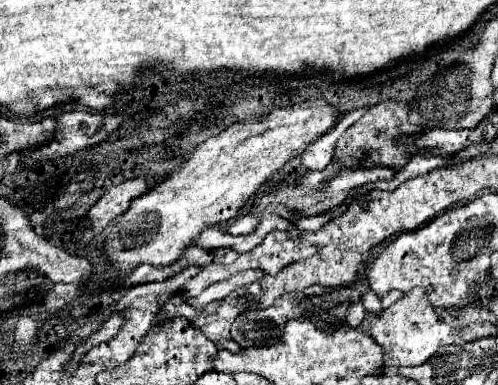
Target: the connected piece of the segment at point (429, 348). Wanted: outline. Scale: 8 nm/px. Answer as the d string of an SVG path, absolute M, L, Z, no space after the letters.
M414 288L406 292L398 302L394 302L390 308L382 310L382 316L378 322L370 328L372 338L384 348L384 368L400 368L400 366L420 366L424 364L440 346L448 344L464 344L466 336L468 342L476 340L480 336L470 336L470 332L456 330L440 320L436 314L436 308L430 304L430 298L424 290Z

